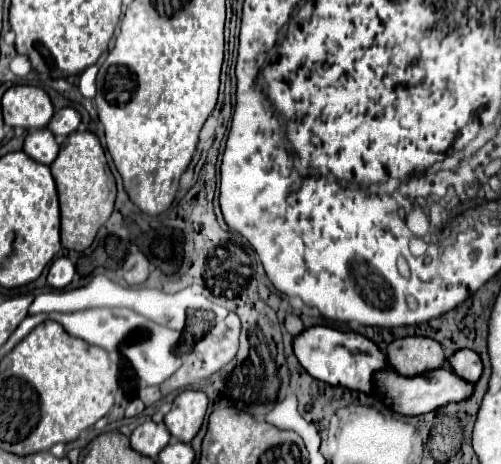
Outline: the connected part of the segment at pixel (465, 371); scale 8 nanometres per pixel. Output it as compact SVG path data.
M458 350L448 358L448 364L452 366L452 370L456 370L456 374L460 374L466 382L472 384L478 382L484 368L480 356L474 350Z

